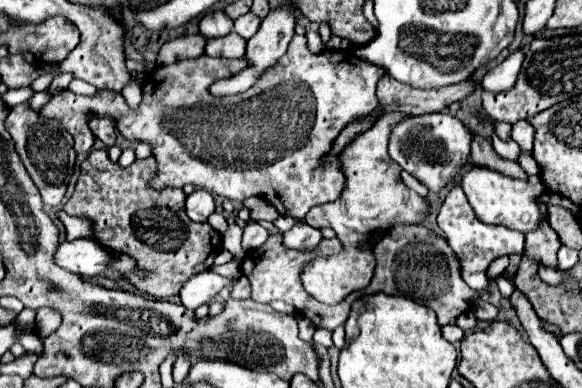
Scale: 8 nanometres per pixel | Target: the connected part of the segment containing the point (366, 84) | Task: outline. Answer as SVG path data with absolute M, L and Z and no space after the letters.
M294 36L288 52L276 62L274 68L266 70L248 92L228 98L214 98L208 94L208 84L232 76L238 70L240 60L210 58L202 54L194 60L158 66L150 74L146 74L142 84L142 104L136 112L126 106L122 94L98 92L94 98L88 98L64 90L64 94L52 96L52 100L40 110L40 116L60 120L60 124L64 118L62 126L68 134L72 134L76 154L86 154L94 144L94 136L86 136L86 112L112 116L124 138L150 140L150 144L154 144L152 154L158 160L158 176L152 180L152 188L182 188L184 184L194 184L196 188L206 188L208 192L216 192L232 202L244 202L246 198L262 192L262 196L282 216L304 220L306 212L312 206L336 200L336 196L342 192L344 176L338 170L338 164L332 162L320 166L320 158L330 150L330 144L348 124L348 120L356 116L366 116L378 106L376 84L384 76L384 72L374 64L358 60L354 52L322 50L318 54L312 54L306 46L306 36Z

